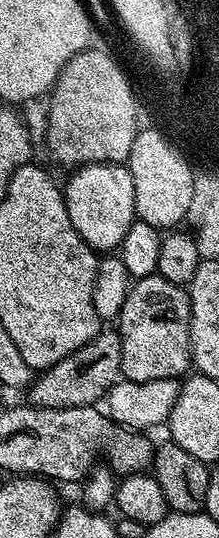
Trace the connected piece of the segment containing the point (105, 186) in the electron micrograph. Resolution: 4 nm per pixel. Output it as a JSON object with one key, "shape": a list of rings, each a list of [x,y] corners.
{"shape":[[[109,163],[107,165],[82,165],[63,186],[66,211],[70,211],[70,223],[74,223],[74,231],[91,249],[97,251],[119,250],[122,239],[126,239],[126,231],[130,231],[133,221],[137,220],[134,207],[134,179],[130,175],[127,164]]]}

